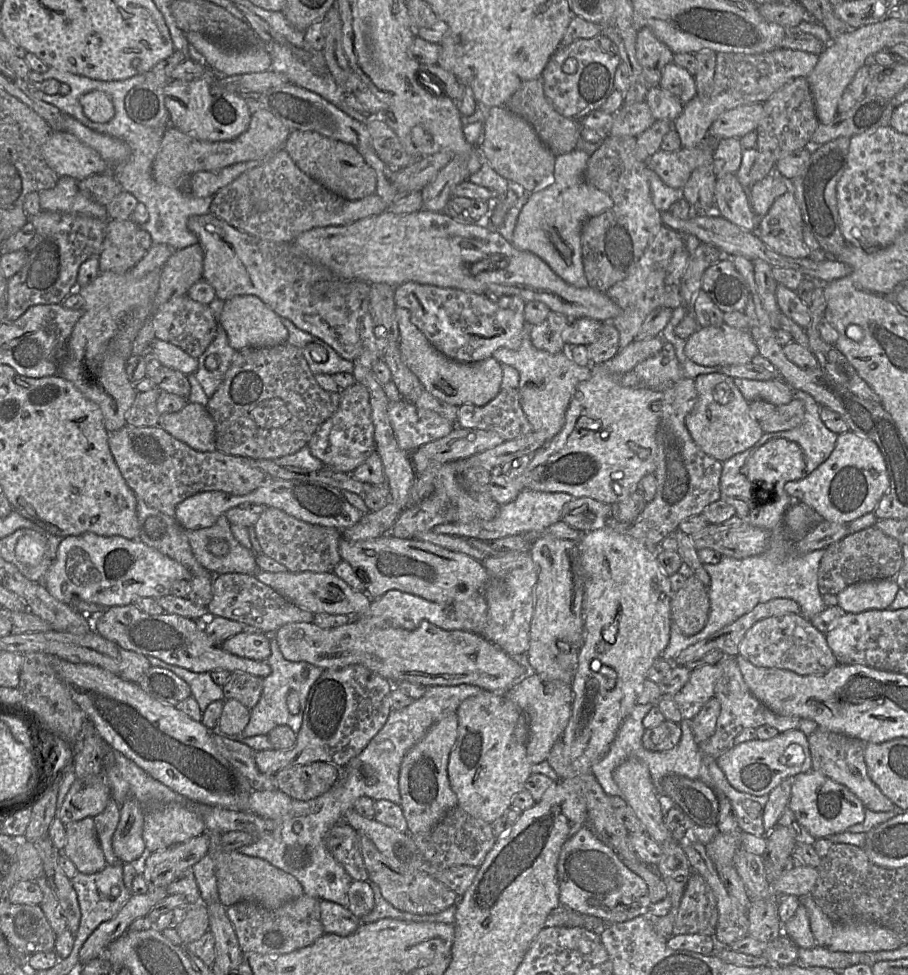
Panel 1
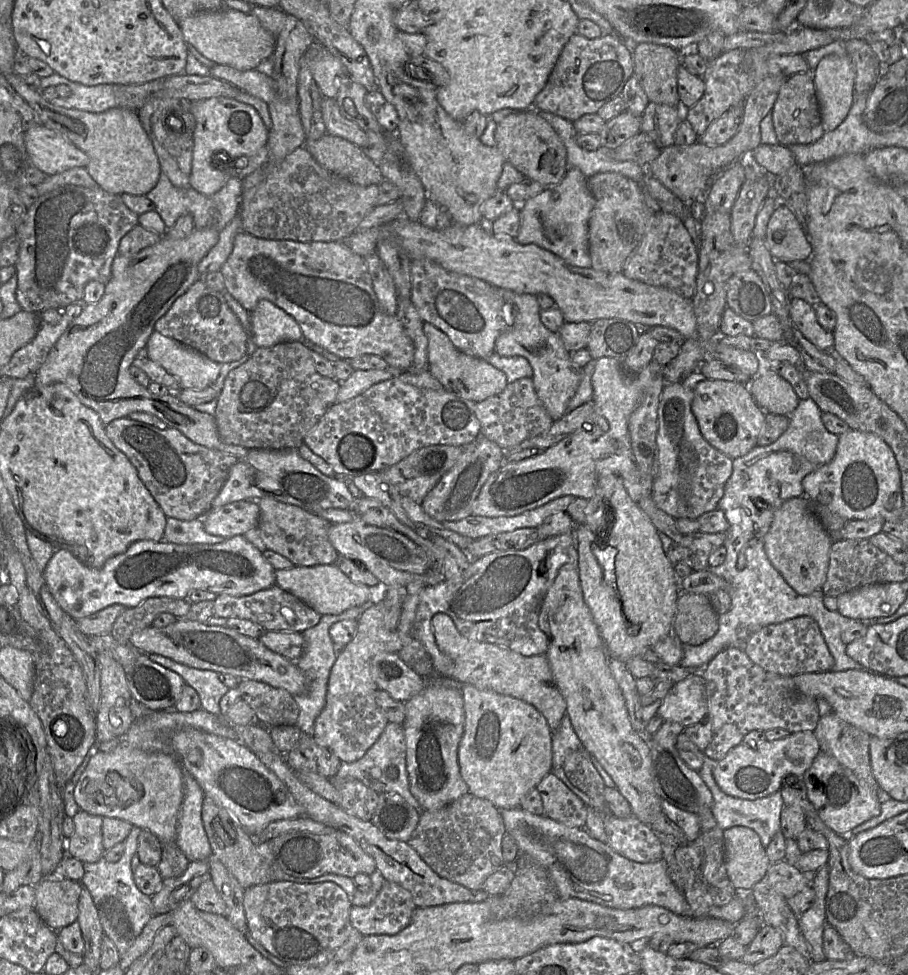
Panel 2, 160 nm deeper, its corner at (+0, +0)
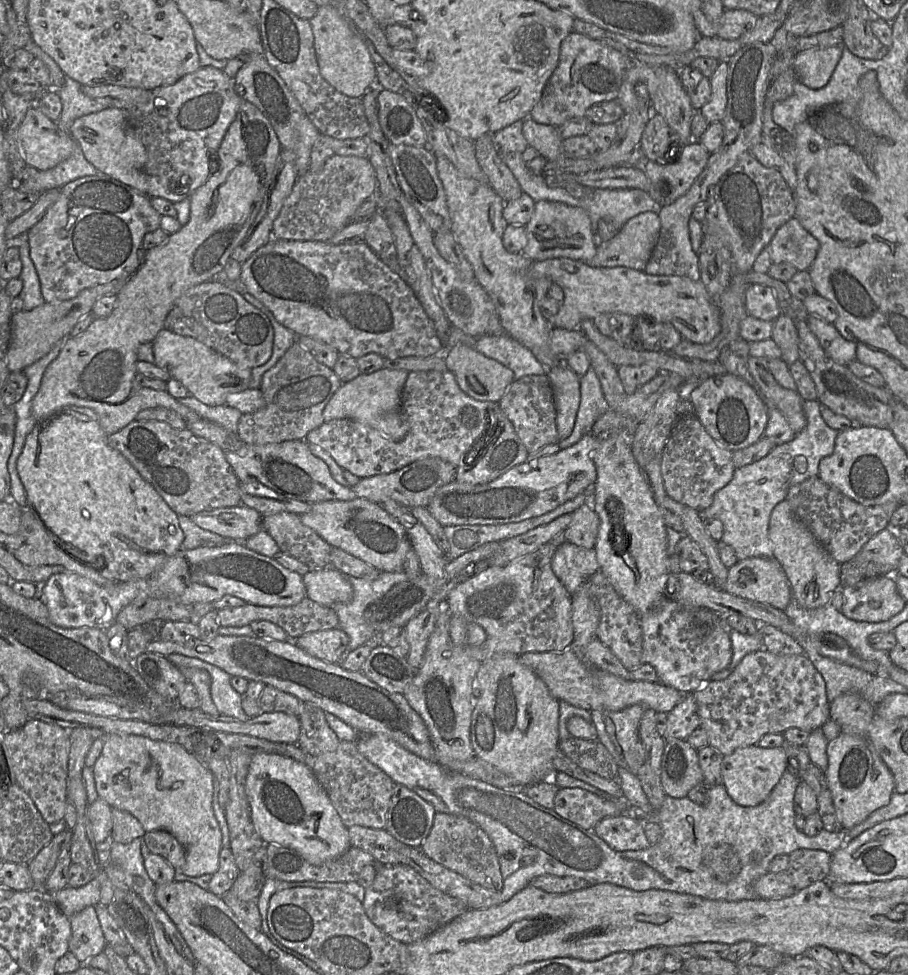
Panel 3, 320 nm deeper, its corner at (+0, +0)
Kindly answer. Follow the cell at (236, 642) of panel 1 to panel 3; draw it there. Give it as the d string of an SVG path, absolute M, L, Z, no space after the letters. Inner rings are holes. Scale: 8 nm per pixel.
M336 628L306 633L293 641L311 656L329 663L341 664L347 654L349 637Z

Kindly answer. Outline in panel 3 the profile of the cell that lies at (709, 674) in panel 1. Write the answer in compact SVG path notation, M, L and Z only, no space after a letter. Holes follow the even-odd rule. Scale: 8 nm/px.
M684 694L682 700L667 713L667 719L665 740L687 740L690 734L701 725L694 694Z

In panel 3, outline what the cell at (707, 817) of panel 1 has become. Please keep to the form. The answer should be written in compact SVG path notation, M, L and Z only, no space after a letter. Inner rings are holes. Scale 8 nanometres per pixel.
M666 739L660 780L667 796L687 797L692 788L704 782L697 751L687 740Z

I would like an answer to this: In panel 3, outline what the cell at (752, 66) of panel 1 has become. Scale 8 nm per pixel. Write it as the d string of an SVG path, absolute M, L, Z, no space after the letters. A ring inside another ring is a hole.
M727 60L719 61L715 72L709 79L711 98L699 110L709 123L722 121L724 117L727 105L726 79L728 68Z

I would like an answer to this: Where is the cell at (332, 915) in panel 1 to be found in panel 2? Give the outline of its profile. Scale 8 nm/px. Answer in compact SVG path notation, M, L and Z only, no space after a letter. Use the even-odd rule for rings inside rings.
M385 882L370 905L352 906L350 921L363 936L395 935L410 924L416 909L408 890Z

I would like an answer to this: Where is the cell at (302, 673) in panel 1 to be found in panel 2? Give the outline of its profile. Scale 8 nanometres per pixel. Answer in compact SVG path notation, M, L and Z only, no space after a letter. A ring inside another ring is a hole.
M366 603L362 606L350 608L338 615L322 615L319 623L316 626L301 633L304 639L303 652L301 656L295 660L295 663L307 678L307 690L303 694L295 695L294 699L300 709L296 726L299 727L303 733L311 736L313 735L315 720L322 712L326 703L330 671L339 652L335 649L329 634L331 626L341 620L357 621L370 604L371 603Z

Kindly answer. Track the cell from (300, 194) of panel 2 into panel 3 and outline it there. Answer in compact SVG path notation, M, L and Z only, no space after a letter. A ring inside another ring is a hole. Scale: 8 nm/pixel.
M342 156L328 158L319 172L311 169L299 175L291 194L272 227L272 239L326 242L350 223L356 209L377 191L377 178L368 157Z

